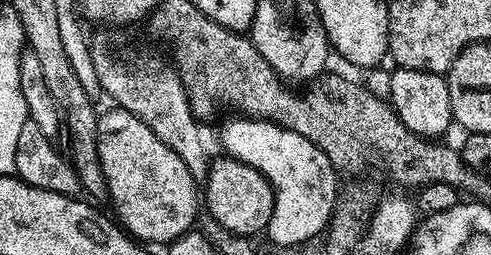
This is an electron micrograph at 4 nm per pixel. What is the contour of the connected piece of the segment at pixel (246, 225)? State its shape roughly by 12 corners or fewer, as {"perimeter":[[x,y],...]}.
{"perimeter":[[234,157],[212,162],[205,207],[225,229],[255,237],[275,190]]}

